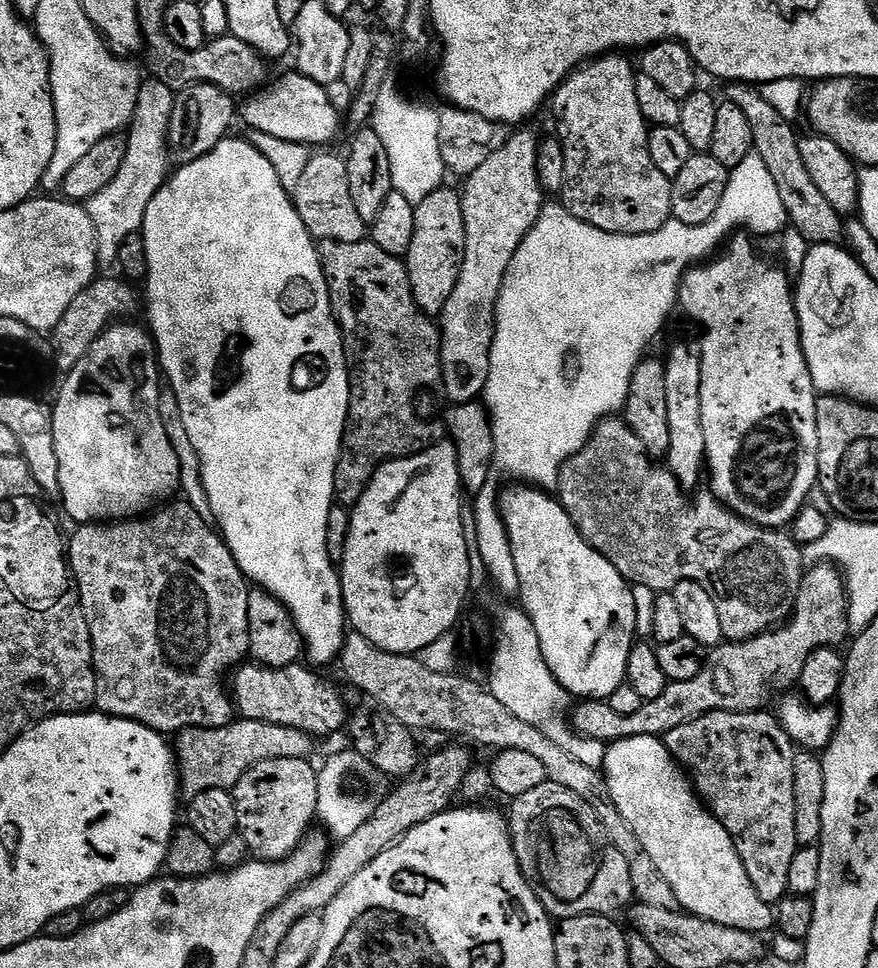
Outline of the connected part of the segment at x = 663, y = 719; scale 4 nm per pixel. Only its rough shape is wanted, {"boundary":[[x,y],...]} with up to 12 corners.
{"boundary":[[813,563],[783,626],[707,653],[634,714],[585,699],[588,740],[659,736],[758,712],[806,658],[850,636],[845,574]]}

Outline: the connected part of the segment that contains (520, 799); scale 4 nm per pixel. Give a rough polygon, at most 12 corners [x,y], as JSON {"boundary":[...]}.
{"boundary":[[551,782],[511,801],[512,849],[548,915],[616,914],[630,866]]}

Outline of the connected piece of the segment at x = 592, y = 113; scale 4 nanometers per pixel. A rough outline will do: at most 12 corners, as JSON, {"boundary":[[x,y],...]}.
{"boundary":[[581,64],[552,93],[564,209],[637,236],[672,219],[638,72]]}

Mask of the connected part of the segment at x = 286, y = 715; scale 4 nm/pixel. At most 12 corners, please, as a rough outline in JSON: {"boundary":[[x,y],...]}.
{"boundary":[[245,662],[230,676],[245,720],[343,733],[350,715],[330,681],[300,662]]}

